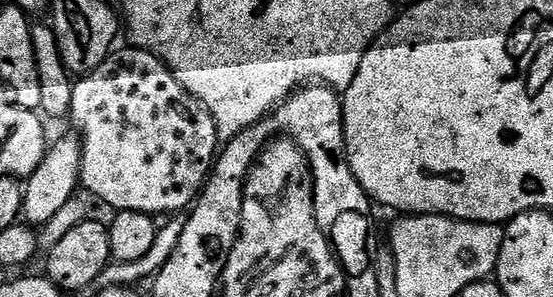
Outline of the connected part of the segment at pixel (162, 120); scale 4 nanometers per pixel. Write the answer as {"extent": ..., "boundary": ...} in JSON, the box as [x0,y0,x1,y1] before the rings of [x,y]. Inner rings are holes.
{"extent":[70,50,219,217],"boundary":[[[114,50],[109,58],[103,60],[97,68],[90,71],[88,75],[78,78],[73,84],[73,100],[70,105],[71,123],[74,128],[77,126],[75,131],[81,140],[81,187],[94,200],[100,201],[102,199],[107,206],[114,207],[112,210],[117,213],[134,211],[135,213],[160,217],[160,215],[169,215],[172,211],[183,210],[182,212],[184,212],[196,204],[205,186],[205,180],[209,178],[209,173],[213,170],[214,162],[219,154],[219,140],[215,121],[207,108],[195,96],[187,93],[187,89],[183,89],[183,85],[179,85],[179,81],[173,72],[165,66],[162,59],[157,58],[150,51],[128,50]]]}

